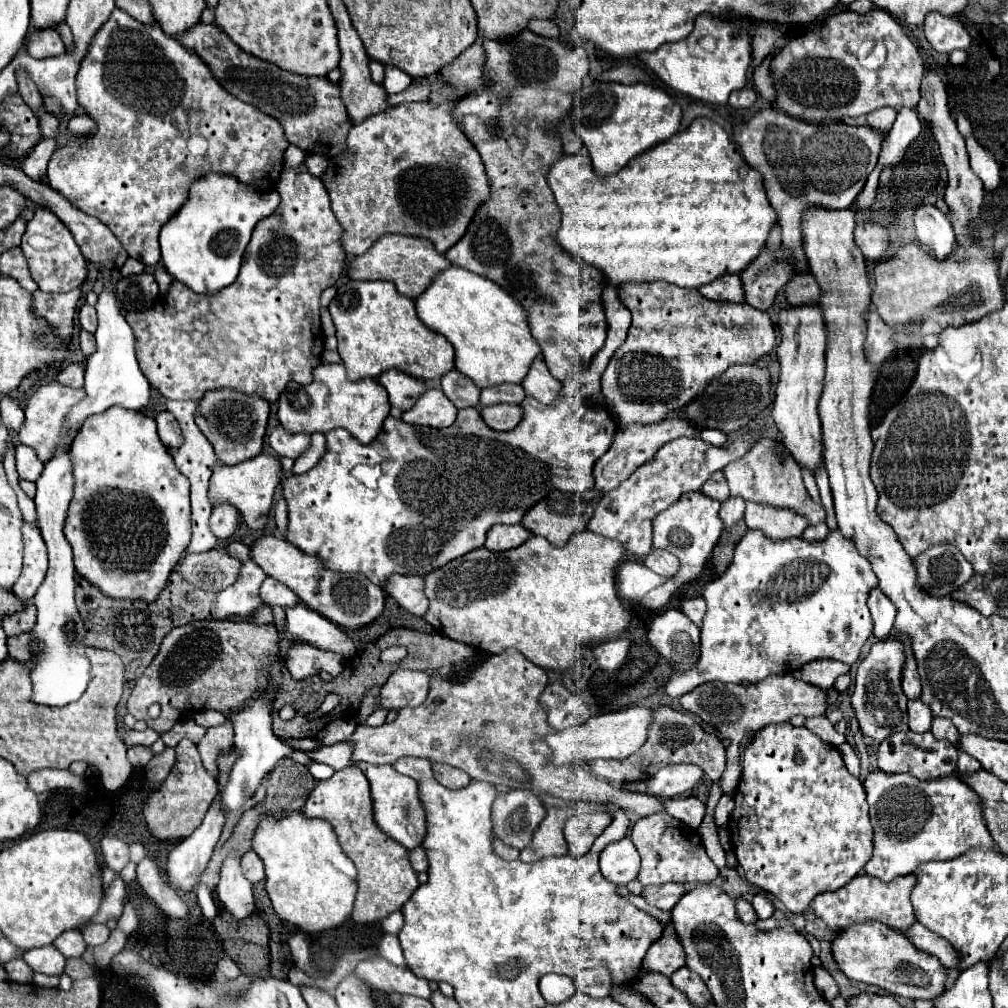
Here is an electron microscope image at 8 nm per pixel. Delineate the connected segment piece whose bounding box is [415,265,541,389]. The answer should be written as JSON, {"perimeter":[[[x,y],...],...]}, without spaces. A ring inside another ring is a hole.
{"perimeter":[[[451,265],[439,271],[429,287],[415,299],[417,317],[425,327],[443,335],[455,349],[455,367],[481,389],[501,383],[521,383],[531,359],[541,349],[531,337],[525,309],[499,285]]]}

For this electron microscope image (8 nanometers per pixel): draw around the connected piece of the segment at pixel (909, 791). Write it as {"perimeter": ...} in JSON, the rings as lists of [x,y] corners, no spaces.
{"perimeter":[[[871,771],[863,781],[867,803],[871,807],[869,817],[873,825],[873,855],[865,863],[863,873],[881,881],[893,881],[897,877],[915,873],[927,861],[947,861],[967,853],[971,847],[993,847],[995,841],[987,833],[987,825],[981,811],[981,799],[971,787],[967,787],[957,775],[921,781],[911,775],[887,775],[883,771]]]}

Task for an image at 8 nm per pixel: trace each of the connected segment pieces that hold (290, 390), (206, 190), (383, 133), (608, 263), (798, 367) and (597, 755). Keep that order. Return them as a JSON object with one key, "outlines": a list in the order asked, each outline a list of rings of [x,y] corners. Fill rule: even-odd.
{"outlines":[[[[327,363],[319,365],[313,371],[313,381],[309,385],[289,383],[285,387],[285,393],[279,397],[279,411],[277,417],[285,431],[289,433],[327,433],[333,429],[347,429],[359,443],[367,445],[371,443],[377,433],[381,431],[381,425],[385,417],[389,415],[389,399],[387,391],[373,381],[373,379],[361,379],[361,381],[349,381],[345,367],[341,363]]],[[[207,175],[191,185],[187,203],[163,225],[159,243],[167,273],[195,293],[217,293],[239,275],[243,251],[259,219],[271,215],[279,205],[279,193],[257,193],[227,175]]],[[[433,73],[433,75],[429,75],[427,79],[429,79],[431,93],[429,93],[429,97],[427,97],[425,101],[401,103],[401,105],[395,105],[395,107],[387,107],[385,111],[375,113],[375,117],[365,119],[365,121],[359,123],[359,125],[353,125],[351,131],[349,131],[349,135],[347,135],[347,149],[345,149],[345,153],[341,153],[339,157],[331,157],[331,161],[329,161],[327,169],[325,169],[325,173],[321,175],[321,183],[325,185],[325,189],[329,191],[329,197],[331,197],[333,213],[335,213],[337,221],[339,221],[341,227],[343,227],[341,245],[343,245],[343,249],[345,249],[349,255],[351,255],[351,253],[363,255],[363,253],[371,247],[371,243],[373,243],[375,239],[379,239],[381,235],[387,235],[387,233],[401,233],[401,235],[413,235],[413,237],[429,239],[429,241],[435,245],[437,251],[443,251],[443,253],[445,253],[449,247],[453,247],[453,245],[463,237],[463,233],[465,233],[465,229],[467,229],[467,225],[469,225],[473,213],[475,213],[477,207],[489,197],[489,185],[487,185],[489,179],[487,179],[487,175],[485,175],[485,167],[483,167],[483,163],[481,163],[481,157],[479,157],[479,153],[475,151],[475,147],[465,139],[465,133],[461,131],[459,123],[455,123],[455,119],[453,119],[453,115],[451,115],[451,111],[455,109],[455,103],[461,99],[461,95],[457,93],[455,87],[451,87],[451,85],[443,79],[443,73]],[[445,149],[453,149],[453,151],[455,151],[455,157],[449,159],[449,161],[443,159],[441,153],[443,153]]],[[[707,117],[695,119],[685,131],[673,135],[671,139],[667,139],[667,143],[655,145],[653,151],[645,151],[643,155],[635,157],[627,167],[623,167],[619,173],[609,175],[609,177],[597,177],[593,173],[591,159],[589,159],[585,147],[577,155],[563,155],[561,159],[557,159],[551,165],[551,169],[547,173],[547,183],[549,183],[553,197],[561,209],[561,225],[555,235],[557,243],[563,247],[563,251],[573,255],[575,259],[581,259],[583,263],[603,271],[613,287],[617,287],[619,283],[631,283],[631,281],[667,281],[667,283],[675,283],[679,287],[695,287],[697,289],[701,285],[707,285],[707,283],[719,279],[721,275],[741,273],[759,255],[761,247],[767,241],[769,229],[777,223],[777,213],[773,211],[773,207],[769,205],[769,201],[765,197],[761,173],[757,173],[755,169],[751,169],[745,163],[745,159],[741,157],[735,143],[725,133],[725,129]]],[[[793,307],[779,313],[779,327],[781,327],[781,345],[777,347],[781,375],[775,389],[775,401],[773,401],[773,419],[781,431],[783,445],[789,449],[793,459],[813,475],[819,469],[819,463],[823,461],[823,441],[821,441],[821,421],[817,415],[817,401],[821,397],[823,387],[823,375],[825,375],[825,353],[827,353],[827,329],[825,321],[819,309],[815,307]]],[[[629,707],[605,715],[595,715],[577,727],[567,727],[563,731],[549,733],[541,741],[545,741],[551,749],[549,763],[553,765],[569,765],[593,759],[625,759],[645,743],[649,723],[651,723],[651,709]]]]}

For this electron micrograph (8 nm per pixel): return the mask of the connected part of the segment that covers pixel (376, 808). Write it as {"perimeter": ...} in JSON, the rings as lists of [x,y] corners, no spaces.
{"perimeter":[[[357,763],[355,767],[359,767],[365,777],[371,783],[371,795],[373,795],[373,815],[375,815],[375,823],[379,825],[379,829],[387,835],[391,835],[395,841],[399,841],[401,845],[405,845],[407,849],[415,849],[421,847],[427,831],[425,831],[425,823],[427,823],[427,813],[425,807],[419,799],[419,785],[415,779],[405,777],[401,773],[397,773],[391,765],[371,765],[371,763]]]}

